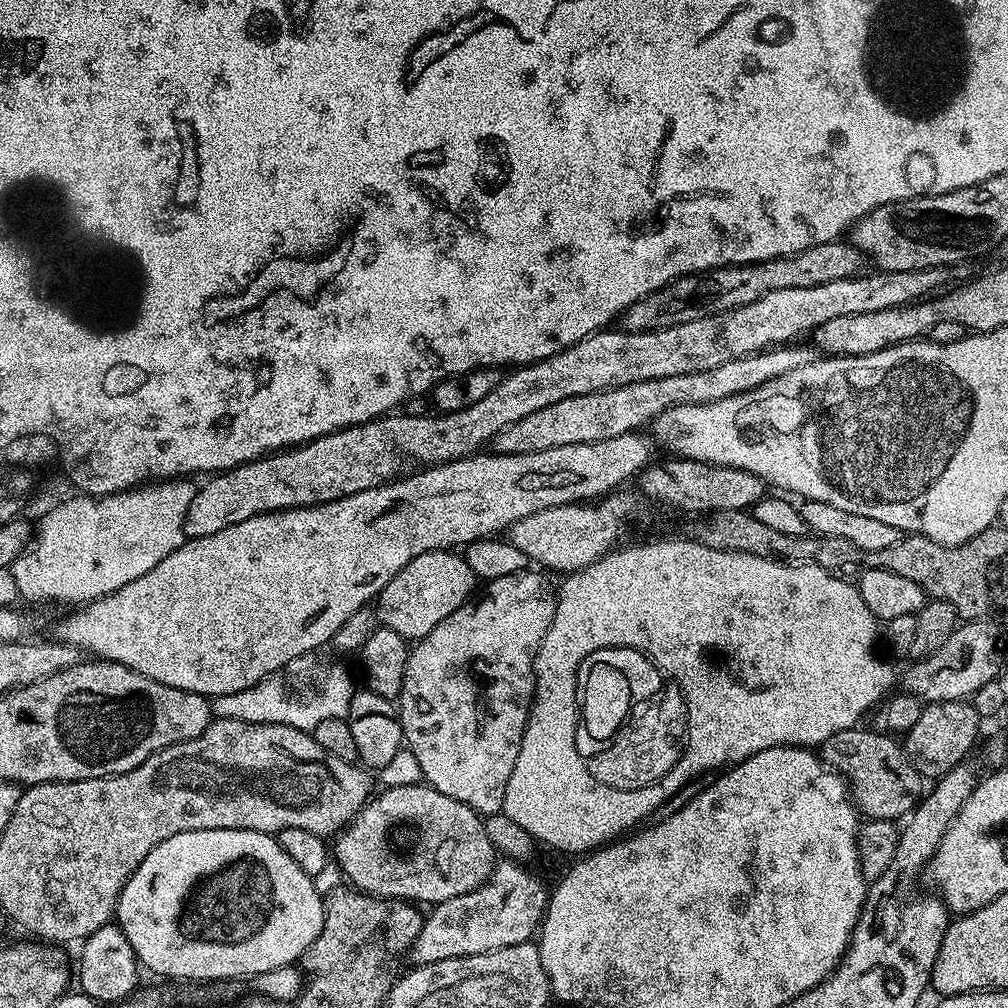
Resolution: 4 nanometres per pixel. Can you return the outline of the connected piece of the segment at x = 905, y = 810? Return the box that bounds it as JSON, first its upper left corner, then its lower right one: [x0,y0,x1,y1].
[818,727,922,821]

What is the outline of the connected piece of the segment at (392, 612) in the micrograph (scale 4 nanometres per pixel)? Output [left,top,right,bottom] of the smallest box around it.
[374,550,477,642]

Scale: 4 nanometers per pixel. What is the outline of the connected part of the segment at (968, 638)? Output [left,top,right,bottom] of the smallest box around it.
[903,620,1000,705]

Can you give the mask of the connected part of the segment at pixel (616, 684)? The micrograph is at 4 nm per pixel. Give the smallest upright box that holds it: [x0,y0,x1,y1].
[576,648,630,758]

